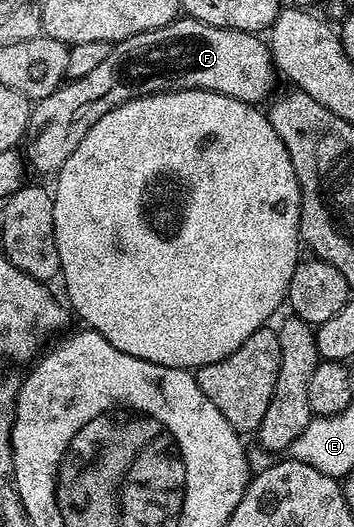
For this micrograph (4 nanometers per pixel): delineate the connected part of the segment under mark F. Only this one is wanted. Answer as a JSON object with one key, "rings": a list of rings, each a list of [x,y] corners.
{"rings":[[[178,18],[162,28],[116,41],[110,47],[107,58],[103,58],[91,74],[62,83],[50,96],[36,101],[29,113],[23,156],[32,171],[34,168],[37,172],[56,174],[61,171],[63,162],[75,154],[75,146],[79,146],[87,130],[91,130],[103,114],[126,104],[128,100],[154,92],[198,88],[257,106],[262,103],[260,100],[270,99],[273,76],[273,56],[264,39],[252,32],[207,26],[198,20]]]}

